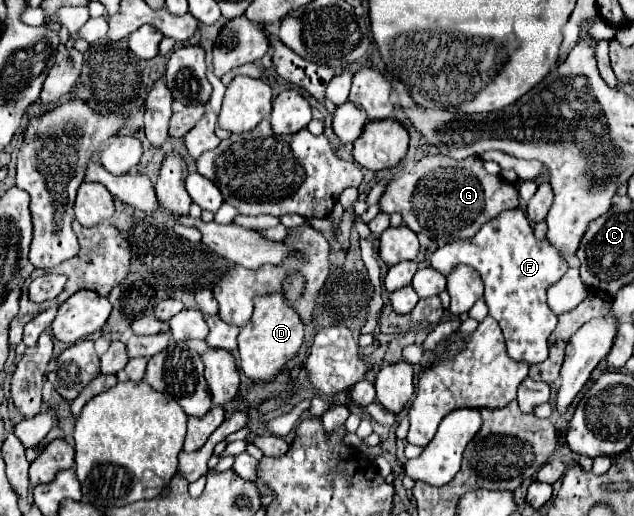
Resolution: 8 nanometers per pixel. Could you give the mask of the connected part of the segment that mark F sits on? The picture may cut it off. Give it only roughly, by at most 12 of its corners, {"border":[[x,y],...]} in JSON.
{"border":[[519,208],[437,248],[483,278],[509,358],[547,360],[569,266]]}

